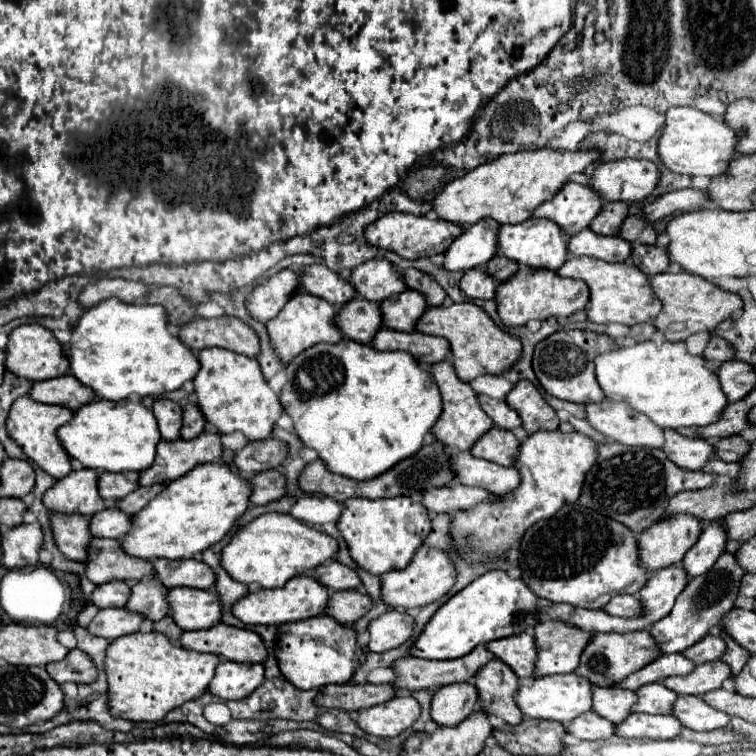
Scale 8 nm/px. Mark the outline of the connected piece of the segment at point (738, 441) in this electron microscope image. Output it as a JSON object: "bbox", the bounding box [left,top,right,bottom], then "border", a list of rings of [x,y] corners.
{"bbox":[714,436,750,462],"border":[[[728,436],[726,440],[714,442],[714,450],[716,458],[724,462],[740,462],[748,454],[750,444],[742,436]]]}

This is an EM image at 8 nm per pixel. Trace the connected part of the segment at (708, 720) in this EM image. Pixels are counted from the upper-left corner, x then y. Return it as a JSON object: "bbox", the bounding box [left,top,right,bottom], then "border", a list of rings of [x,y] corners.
{"bbox":[670,696,730,732],"border":[[[678,696],[678,700],[674,702],[674,712],[670,714],[676,716],[684,728],[690,728],[694,732],[710,732],[722,728],[722,724],[728,724],[730,720],[730,716],[716,712],[698,696]]]}

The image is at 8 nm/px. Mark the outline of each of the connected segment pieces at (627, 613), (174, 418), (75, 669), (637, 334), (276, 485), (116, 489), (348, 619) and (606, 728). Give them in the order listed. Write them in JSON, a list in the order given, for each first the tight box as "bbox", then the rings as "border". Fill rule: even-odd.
[{"bbox":[602,594,640,618],"border":[[[622,594],[622,596],[614,596],[614,600],[610,600],[610,604],[606,604],[602,608],[606,614],[612,616],[622,616],[622,618],[632,618],[640,612],[640,600],[636,600],[634,596]]]},{"bbox":[152,398,182,440],"border":[[[166,398],[154,400],[152,414],[158,420],[160,436],[162,440],[178,440],[180,438],[180,426],[182,426],[182,408]]]},{"bbox":[46,650,96,684],"border":[[[70,650],[60,662],[46,664],[46,672],[54,680],[70,680],[74,684],[90,684],[96,680],[96,666],[82,650]]]},{"bbox":[630,322,658,342],"border":[[[646,322],[646,324],[638,324],[638,326],[632,326],[630,328],[630,336],[636,340],[636,342],[642,342],[642,340],[648,340],[656,334],[658,330],[654,328],[654,324]]]},{"bbox":[250,470,286,504],"border":[[[266,470],[256,474],[252,480],[252,494],[250,494],[250,502],[258,504],[268,504],[272,500],[280,500],[286,494],[286,484],[284,484],[284,476],[278,470]]]},{"bbox":[98,472,138,502],"border":[[[102,472],[98,476],[98,492],[106,502],[114,502],[138,488],[138,472]]]},{"bbox":[326,590,370,626],"border":[[[342,590],[332,592],[326,604],[326,616],[338,620],[344,626],[352,626],[358,618],[362,618],[370,610],[370,598],[358,590]]]},{"bbox":[564,712,614,740],"border":[[[584,712],[564,728],[568,734],[580,740],[608,740],[614,734],[614,724],[594,712]]]}]

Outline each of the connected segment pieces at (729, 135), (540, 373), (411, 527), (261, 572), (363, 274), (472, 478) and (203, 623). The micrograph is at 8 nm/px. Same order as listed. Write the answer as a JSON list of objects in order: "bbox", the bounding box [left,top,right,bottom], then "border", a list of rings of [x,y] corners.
[{"bbox":[658,108,738,178],"border":[[[668,108],[662,134],[658,138],[658,156],[666,168],[686,176],[714,178],[726,172],[728,164],[736,158],[738,134],[722,120],[704,114],[696,108]]]},{"bbox":[532,330,614,404],"border":[[[560,330],[536,344],[532,368],[540,386],[548,394],[566,402],[590,404],[604,400],[604,392],[600,390],[594,376],[594,358],[610,350],[614,350],[614,340],[606,334],[594,334],[586,330]]]},{"bbox":[338,496,430,574],"border":[[[408,496],[396,498],[350,498],[342,502],[342,514],[338,518],[338,530],[348,546],[352,560],[370,574],[384,574],[394,568],[402,570],[412,560],[416,548],[422,546],[430,532],[430,514]]]},{"bbox":[220,512,338,588],"border":[[[270,512],[254,518],[246,526],[240,526],[238,532],[232,536],[232,540],[222,548],[222,558],[220,564],[228,572],[230,578],[238,580],[240,584],[258,584],[262,588],[280,588],[290,580],[292,576],[298,574],[310,574],[318,564],[324,564],[338,552],[338,542],[314,528],[308,528],[300,520],[292,518],[290,514],[280,514],[280,512]]]},{"bbox":[348,258,406,302],"border":[[[374,258],[374,260],[368,260],[366,264],[360,264],[358,268],[352,270],[348,282],[358,296],[370,302],[382,302],[392,294],[406,290],[402,276],[396,274],[392,270],[392,264],[384,258],[380,260]]]},{"bbox":[450,452,520,496],"border":[[[452,452],[450,462],[454,464],[454,476],[466,486],[510,486],[510,488],[486,488],[496,496],[512,492],[520,484],[516,468],[504,468],[488,460],[474,458],[470,452]]]},{"bbox":[168,588,220,630],"border":[[[170,588],[168,606],[174,624],[182,630],[204,630],[220,622],[220,602],[210,590]]]}]

